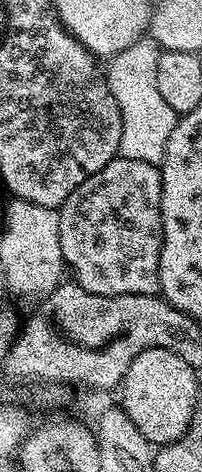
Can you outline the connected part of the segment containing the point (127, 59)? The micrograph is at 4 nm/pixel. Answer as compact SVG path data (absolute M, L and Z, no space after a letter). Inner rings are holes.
M144 36L136 44L113 55L109 59L110 67L105 67L104 70L104 77L110 86L112 96L116 96L116 104L120 104L122 131L118 153L128 160L161 163L164 152L168 148L168 140L174 131L174 125L180 117L176 111L168 108L156 84L156 64L159 53L160 47L153 37Z

